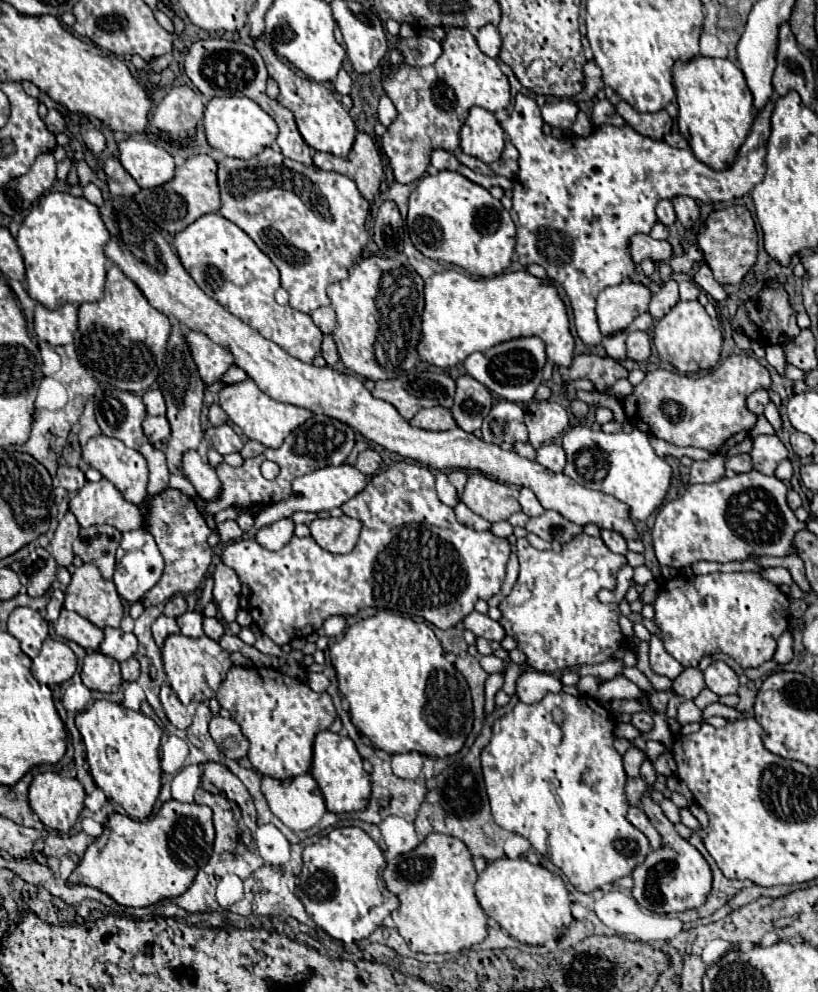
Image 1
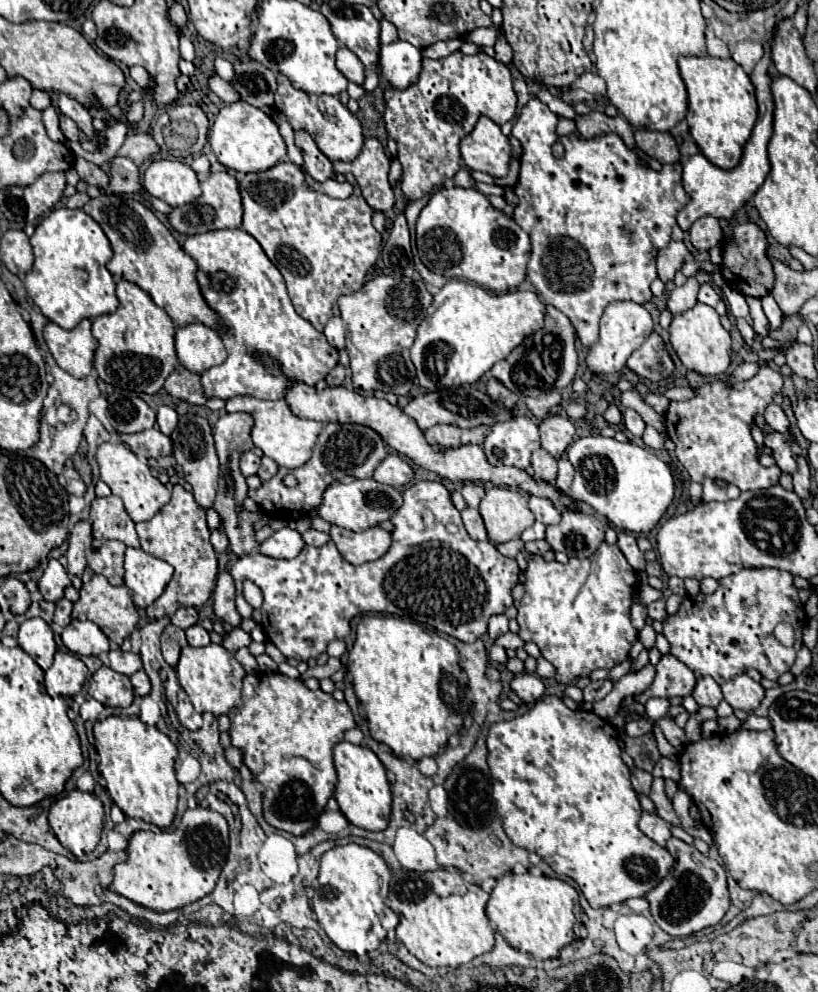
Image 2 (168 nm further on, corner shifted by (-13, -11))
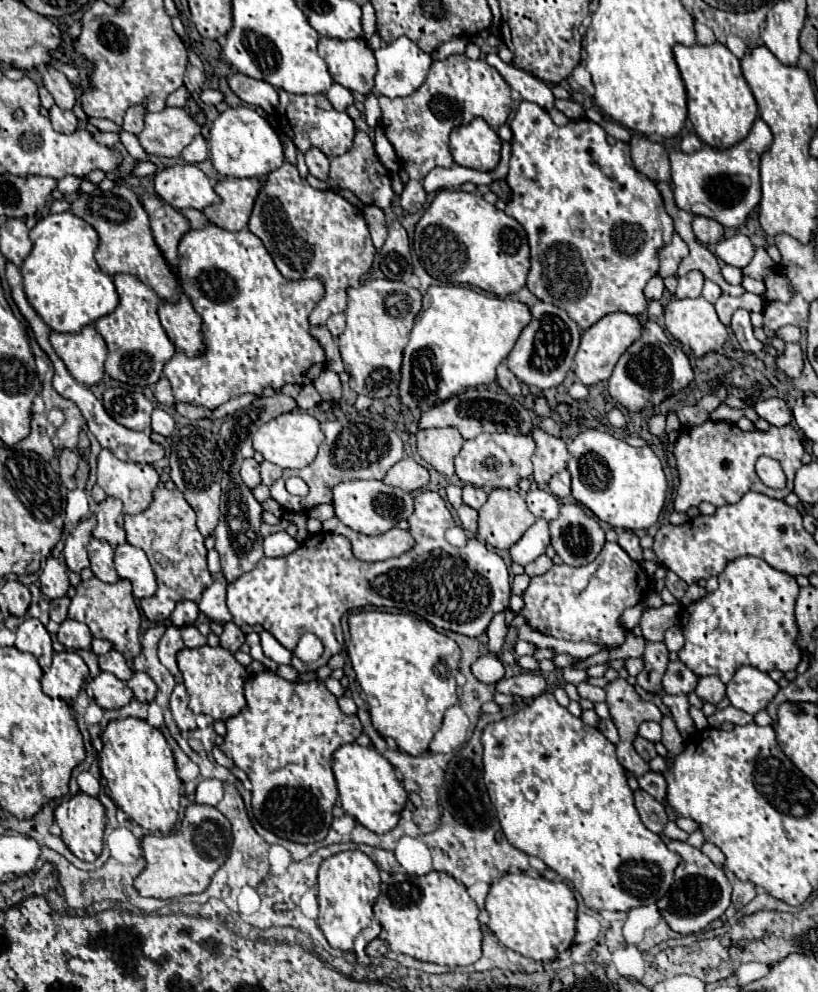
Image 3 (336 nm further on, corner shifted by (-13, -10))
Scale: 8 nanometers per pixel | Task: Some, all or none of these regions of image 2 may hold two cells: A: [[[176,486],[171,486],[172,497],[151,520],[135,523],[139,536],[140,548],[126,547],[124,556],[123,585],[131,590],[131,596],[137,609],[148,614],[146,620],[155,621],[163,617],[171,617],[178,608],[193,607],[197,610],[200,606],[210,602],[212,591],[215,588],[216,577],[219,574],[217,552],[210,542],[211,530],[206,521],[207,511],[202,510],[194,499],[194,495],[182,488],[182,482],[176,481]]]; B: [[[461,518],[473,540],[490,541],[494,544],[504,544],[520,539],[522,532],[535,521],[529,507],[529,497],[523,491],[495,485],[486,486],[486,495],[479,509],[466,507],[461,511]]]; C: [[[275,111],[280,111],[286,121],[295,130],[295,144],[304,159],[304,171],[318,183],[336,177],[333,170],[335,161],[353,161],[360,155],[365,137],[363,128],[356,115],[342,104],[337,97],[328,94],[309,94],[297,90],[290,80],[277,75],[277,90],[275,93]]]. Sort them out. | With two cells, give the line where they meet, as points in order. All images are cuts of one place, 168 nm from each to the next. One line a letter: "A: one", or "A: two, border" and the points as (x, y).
A: two, border (139, 548), (163, 559), (173, 569), (173, 574), (161, 593), (150, 605), (142, 610)
B: two, border (479, 509), (478, 511), (489, 540)
C: two, border (295, 131), (303, 129), (332, 163)

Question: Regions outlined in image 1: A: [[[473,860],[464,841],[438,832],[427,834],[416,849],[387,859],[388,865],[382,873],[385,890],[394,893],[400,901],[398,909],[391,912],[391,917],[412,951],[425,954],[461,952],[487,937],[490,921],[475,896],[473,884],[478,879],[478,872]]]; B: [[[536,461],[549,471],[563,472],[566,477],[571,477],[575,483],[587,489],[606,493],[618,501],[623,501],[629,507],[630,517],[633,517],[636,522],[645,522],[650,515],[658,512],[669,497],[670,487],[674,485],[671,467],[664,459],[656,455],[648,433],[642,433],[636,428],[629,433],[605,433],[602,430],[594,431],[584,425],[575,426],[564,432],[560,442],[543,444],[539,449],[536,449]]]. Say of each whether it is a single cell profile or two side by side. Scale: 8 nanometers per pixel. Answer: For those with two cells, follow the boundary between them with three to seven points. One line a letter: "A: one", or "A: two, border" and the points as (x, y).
A: one
B: two, border (560, 441), (561, 448), (565, 453), (565, 464), (562, 471)

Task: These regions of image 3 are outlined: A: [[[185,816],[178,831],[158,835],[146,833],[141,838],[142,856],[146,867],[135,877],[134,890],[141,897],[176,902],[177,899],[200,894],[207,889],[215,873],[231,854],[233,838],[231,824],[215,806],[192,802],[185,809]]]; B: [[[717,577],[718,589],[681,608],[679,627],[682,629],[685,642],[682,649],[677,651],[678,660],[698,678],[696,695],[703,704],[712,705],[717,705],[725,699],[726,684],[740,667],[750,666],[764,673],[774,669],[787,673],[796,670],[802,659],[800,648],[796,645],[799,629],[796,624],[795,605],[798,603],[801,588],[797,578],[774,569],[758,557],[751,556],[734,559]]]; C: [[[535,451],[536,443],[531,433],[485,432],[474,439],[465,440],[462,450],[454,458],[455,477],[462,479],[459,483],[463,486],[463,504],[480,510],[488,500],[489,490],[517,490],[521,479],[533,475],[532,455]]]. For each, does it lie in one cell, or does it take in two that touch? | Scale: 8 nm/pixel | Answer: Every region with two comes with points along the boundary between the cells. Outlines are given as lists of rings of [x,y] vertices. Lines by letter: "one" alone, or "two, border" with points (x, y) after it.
A: one
B: two, border (698, 679), (701, 676), (714, 675), (725, 684)
C: two, border (462, 485), (464, 483), (473, 484), (488, 490)

